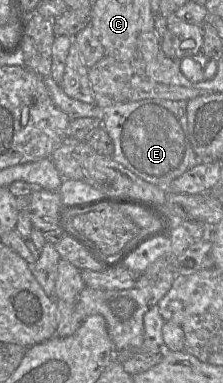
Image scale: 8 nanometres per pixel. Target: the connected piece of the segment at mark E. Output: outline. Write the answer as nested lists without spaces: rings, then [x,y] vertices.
[[[51,76],[43,78],[55,105],[68,115],[77,118],[98,118],[114,143],[112,159],[142,180],[161,189],[187,170],[201,164],[187,138],[187,101],[144,99],[124,102],[107,109],[69,97]]]

